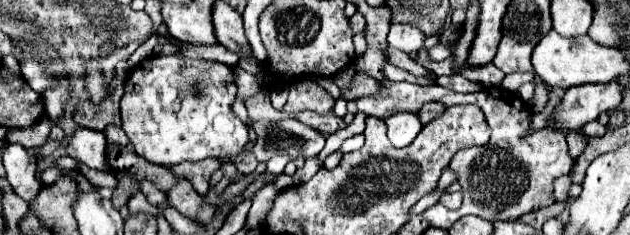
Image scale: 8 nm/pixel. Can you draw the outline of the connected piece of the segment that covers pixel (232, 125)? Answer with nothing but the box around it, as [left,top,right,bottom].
[121,52,249,166]

